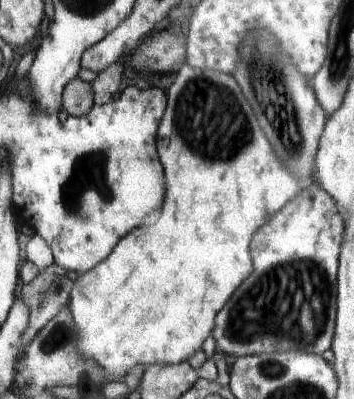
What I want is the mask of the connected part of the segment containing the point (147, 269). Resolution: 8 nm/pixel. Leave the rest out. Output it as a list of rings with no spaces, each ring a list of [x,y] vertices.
[[[184,63],[178,68],[177,76],[166,93],[168,106],[166,107],[166,120],[162,121],[162,132],[158,134],[157,152],[162,152],[162,164],[165,169],[165,180],[167,185],[166,208],[158,214],[156,224],[147,222],[141,224],[136,230],[129,232],[124,239],[121,239],[112,254],[104,262],[97,264],[92,270],[82,273],[73,282],[70,291],[68,308],[73,315],[74,324],[80,334],[78,340],[78,352],[82,356],[90,356],[94,361],[108,372],[107,382],[112,380],[123,380],[123,376],[130,374],[136,366],[148,366],[148,364],[180,364],[184,360],[190,360],[200,348],[204,340],[213,332],[216,326],[217,312],[220,311],[232,298],[234,292],[241,283],[244,283],[253,272],[253,255],[250,256],[250,244],[256,237],[257,231],[269,222],[294,196],[301,191],[305,182],[299,181],[294,173],[278,160],[270,140],[262,132],[248,100],[244,98],[238,82],[229,74],[210,70],[207,68],[192,68]]]

